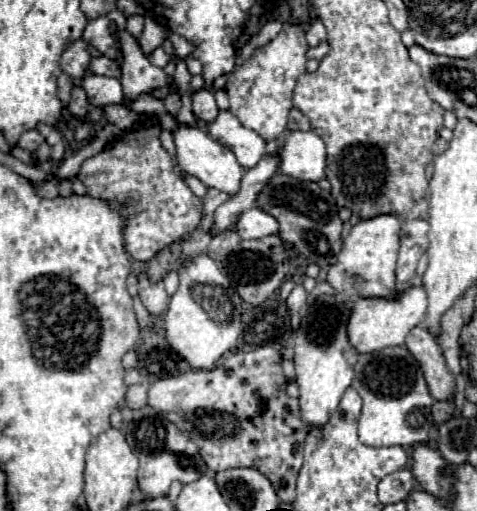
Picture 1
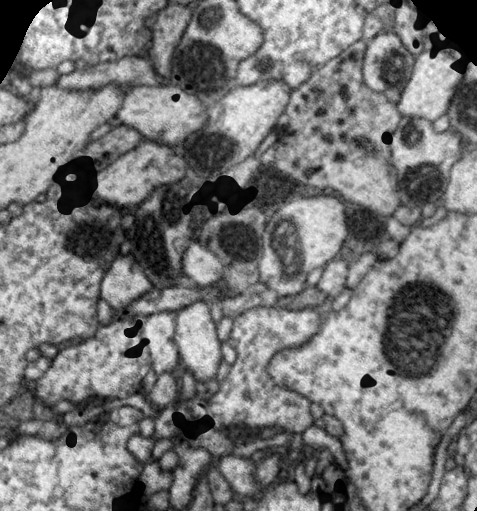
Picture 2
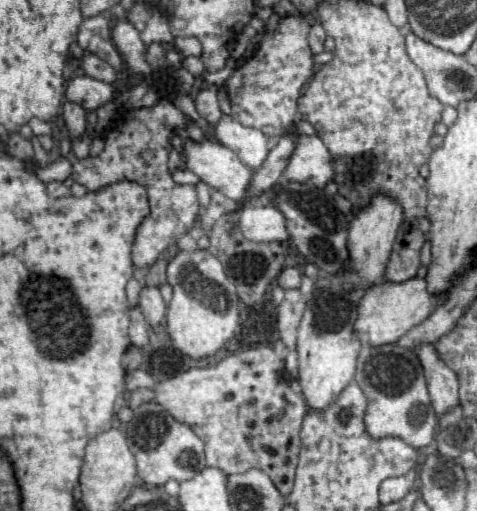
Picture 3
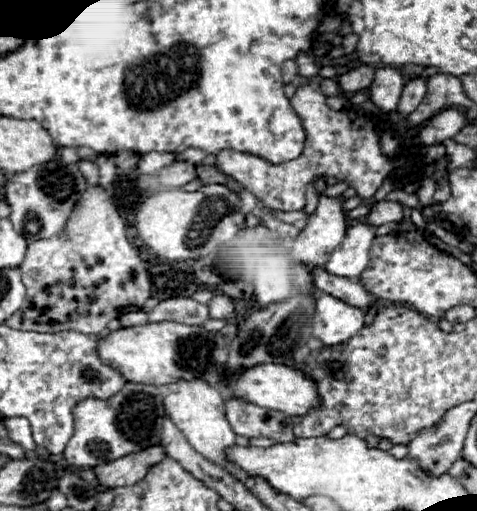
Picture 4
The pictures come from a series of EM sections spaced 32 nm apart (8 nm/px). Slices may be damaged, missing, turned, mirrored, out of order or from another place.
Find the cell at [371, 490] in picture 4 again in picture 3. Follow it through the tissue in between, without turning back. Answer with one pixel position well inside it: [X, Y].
[476, 150]

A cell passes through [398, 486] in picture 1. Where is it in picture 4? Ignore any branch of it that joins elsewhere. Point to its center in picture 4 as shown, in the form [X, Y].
[19, 430]

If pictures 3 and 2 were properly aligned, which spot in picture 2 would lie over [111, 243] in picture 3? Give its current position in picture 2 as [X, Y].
[326, 349]

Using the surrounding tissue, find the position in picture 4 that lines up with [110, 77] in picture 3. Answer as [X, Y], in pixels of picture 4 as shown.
[405, 111]

